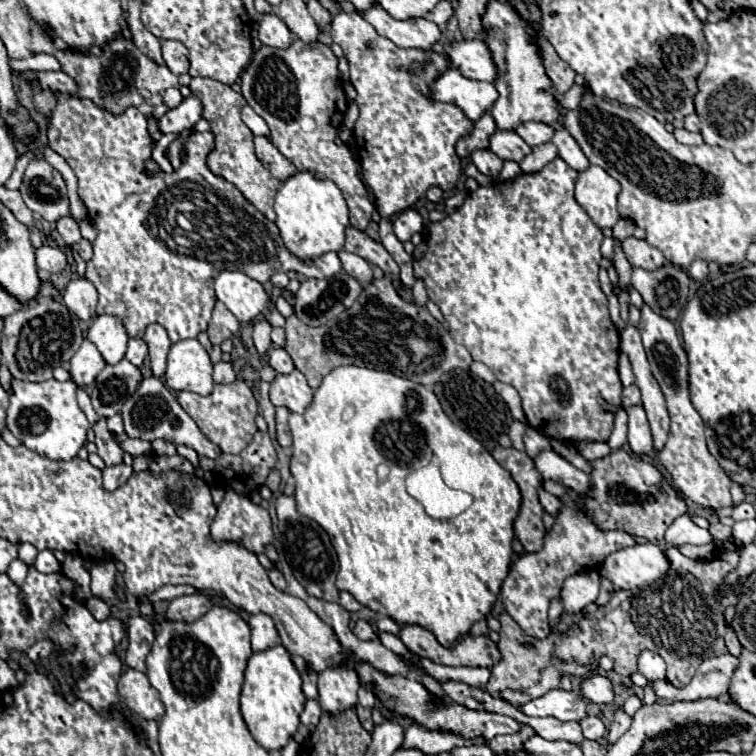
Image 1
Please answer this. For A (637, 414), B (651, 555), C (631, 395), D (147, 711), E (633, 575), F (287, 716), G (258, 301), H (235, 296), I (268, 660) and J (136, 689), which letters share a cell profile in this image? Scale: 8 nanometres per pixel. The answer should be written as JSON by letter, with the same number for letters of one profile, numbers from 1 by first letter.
{"A":1,"B":2,"C":3,"D":4,"E":2,"F":5,"G":6,"H":6,"I":5,"J":4}

